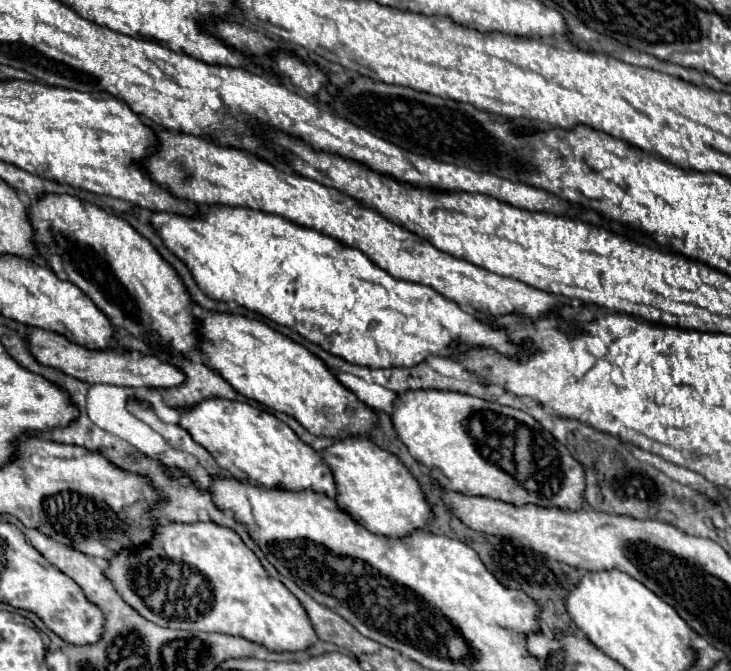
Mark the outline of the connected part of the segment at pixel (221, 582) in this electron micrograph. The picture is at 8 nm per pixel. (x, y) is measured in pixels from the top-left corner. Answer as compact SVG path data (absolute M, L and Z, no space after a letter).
M215 522L161 524L147 546L129 554L119 552L109 562L107 576L131 608L135 608L143 618L165 628L245 636L245 640L263 644L271 652L303 652L319 640L297 596L293 596L283 582L271 578L263 570L261 560L243 544L237 532Z

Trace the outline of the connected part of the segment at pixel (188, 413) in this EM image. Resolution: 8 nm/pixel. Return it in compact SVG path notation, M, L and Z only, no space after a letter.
M213 398L181 410L179 424L237 480L249 480L249 484L257 484L259 488L289 488L291 492L313 490L337 498L333 472L321 452L309 448L285 422L277 420L267 410L253 408L247 402Z

